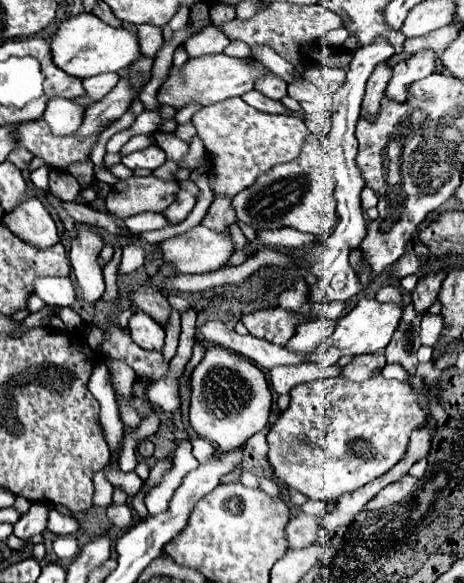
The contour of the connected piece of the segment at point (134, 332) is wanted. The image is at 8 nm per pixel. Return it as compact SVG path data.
M137 312L129 318L129 336L135 344L139 344L145 350L161 350L165 330L147 314Z

